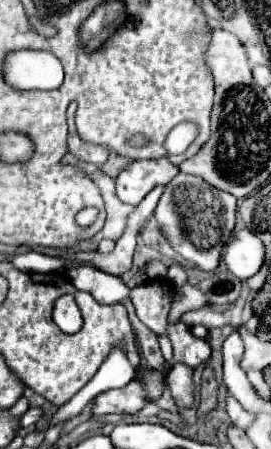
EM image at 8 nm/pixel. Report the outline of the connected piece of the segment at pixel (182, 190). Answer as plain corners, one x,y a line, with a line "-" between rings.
179,171
179,175
175,175
175,179
165,185
163,195
155,207
155,217
167,241
181,257
203,271
215,271
215,267
219,267
221,251
235,229
235,205
237,199
231,193
211,187
197,175

